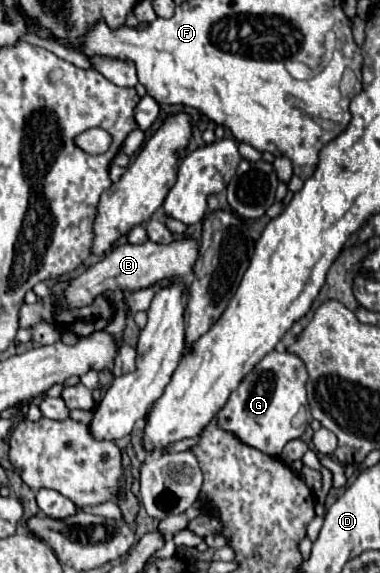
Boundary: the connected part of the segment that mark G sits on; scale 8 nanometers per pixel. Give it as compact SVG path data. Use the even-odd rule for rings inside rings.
M270 351L254 369L242 379L238 389L232 391L226 405L218 411L218 423L222 429L232 431L242 443L260 449L266 455L278 457L290 439L304 433L312 421L308 399L306 399L306 365L304 361L286 351Z

